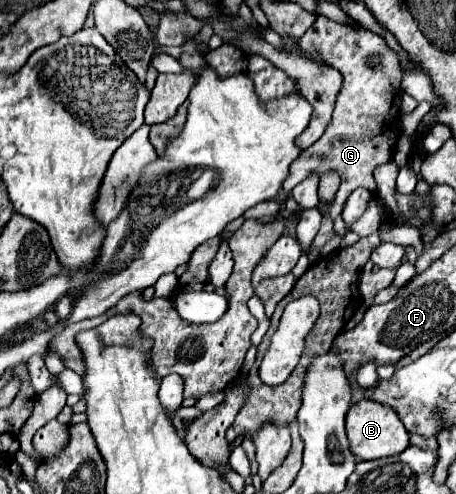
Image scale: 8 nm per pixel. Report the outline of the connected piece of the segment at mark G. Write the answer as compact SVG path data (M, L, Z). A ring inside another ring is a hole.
M319 16L317 22L299 38L301 46L305 50L317 50L325 58L327 66L333 66L343 74L343 88L341 96L337 96L333 120L325 134L301 154L299 162L293 162L291 174L285 180L283 190L287 194L293 192L293 188L309 178L309 174L323 176L327 172L337 172L341 176L341 186L331 202L319 200L319 210L335 220L343 210L343 206L355 188L363 186L369 192L377 192L377 184L373 178L373 170L381 164L387 164L393 160L395 142L401 134L399 130L399 116L401 116L401 72L397 68L397 56L395 52L383 42L381 36L361 28L353 30L349 26L337 24L325 16ZM377 52L381 54L381 70L369 70L365 66L367 54Z

